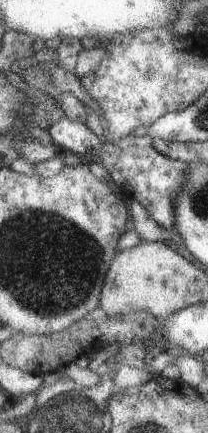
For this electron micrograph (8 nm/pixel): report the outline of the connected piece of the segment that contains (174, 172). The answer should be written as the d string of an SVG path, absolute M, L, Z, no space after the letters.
M149 133L140 137L128 135L121 141L106 141L101 149L95 149L95 162L104 165L109 177L114 179L126 198L147 207L161 226L174 229L177 225L179 195L187 185L187 173L192 165L159 153L154 143L155 139Z

